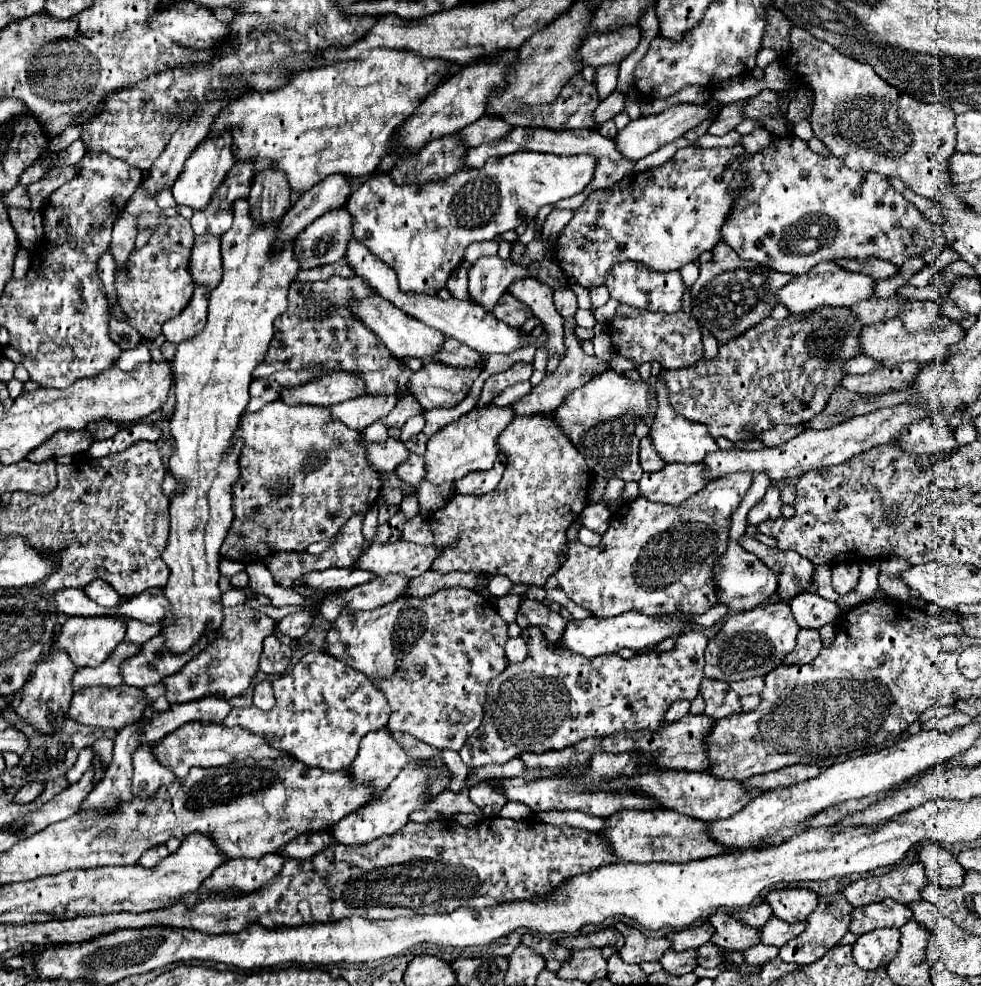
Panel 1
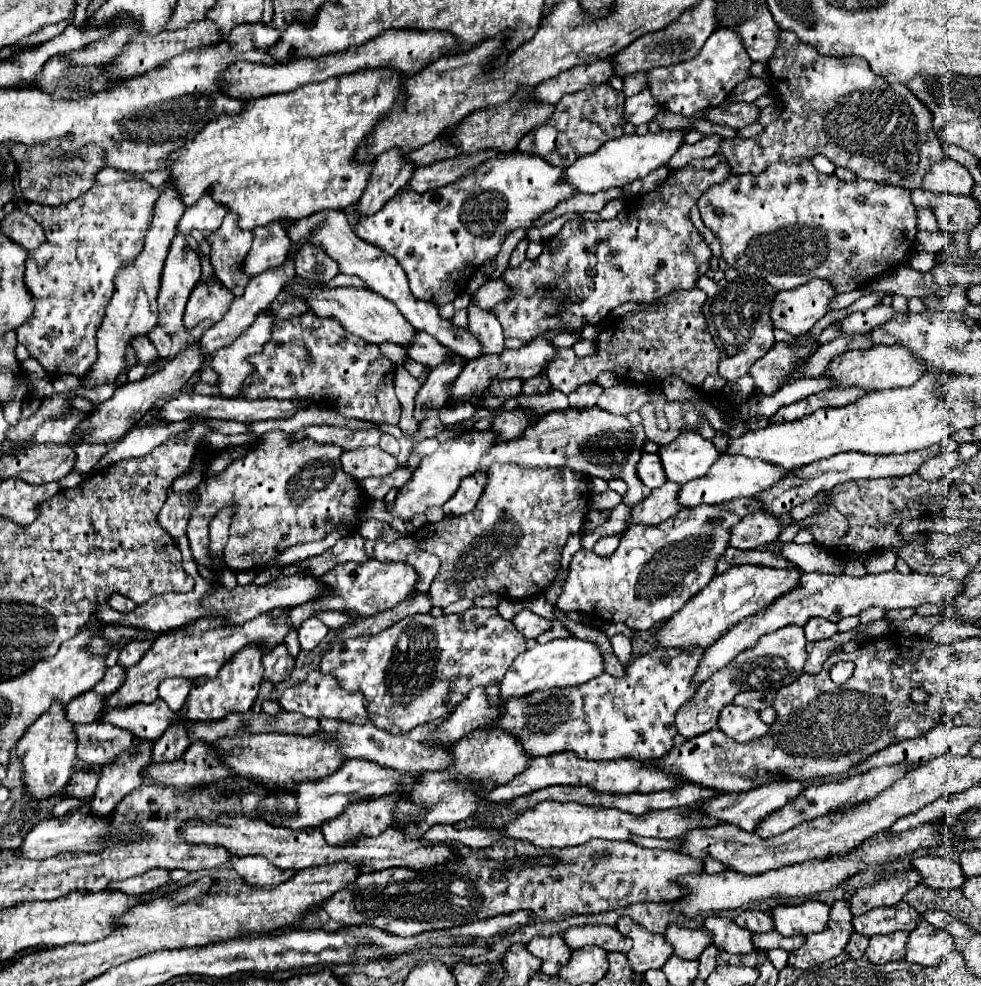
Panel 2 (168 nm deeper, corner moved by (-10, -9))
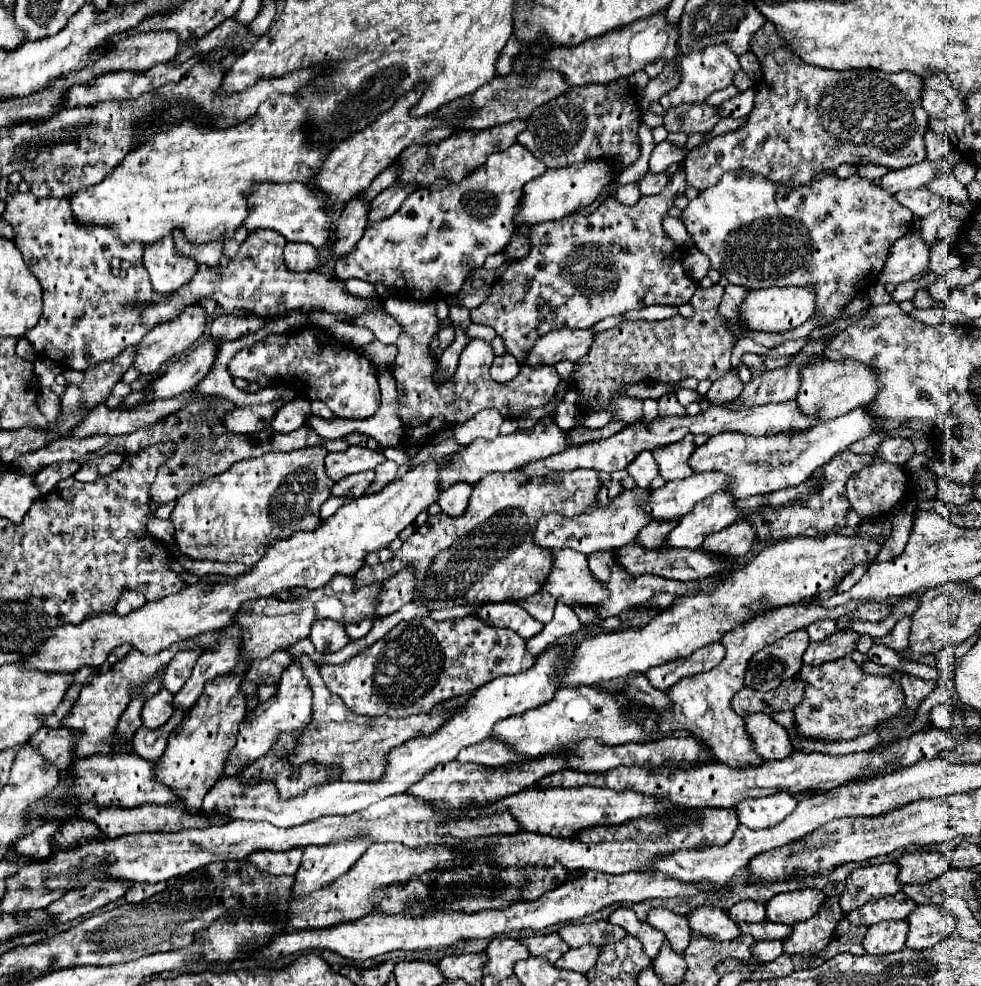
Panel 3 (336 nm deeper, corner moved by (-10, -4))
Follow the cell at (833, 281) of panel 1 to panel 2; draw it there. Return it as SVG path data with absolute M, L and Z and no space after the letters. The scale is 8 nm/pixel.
M810 280L794 290L782 290L772 300L772 326L792 336L800 336L828 312L828 300L832 296L834 290L830 282L822 280Z

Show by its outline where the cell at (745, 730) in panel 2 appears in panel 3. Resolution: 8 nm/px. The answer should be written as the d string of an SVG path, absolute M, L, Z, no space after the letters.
M750 713L750 717L742 717L746 725L746 733L754 741L754 751L764 759L782 759L792 751L792 743L788 739L788 731L772 721L770 715Z

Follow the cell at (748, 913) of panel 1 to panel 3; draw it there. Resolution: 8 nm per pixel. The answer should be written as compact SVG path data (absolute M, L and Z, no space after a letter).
M740 901L736 903L730 911L728 911L730 919L734 919L736 923L758 923L758 921L764 921L766 919L766 911L764 911L764 905L762 903L756 903L756 901Z

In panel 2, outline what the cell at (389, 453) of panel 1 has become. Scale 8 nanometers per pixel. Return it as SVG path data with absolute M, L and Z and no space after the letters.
M380 446L348 450L340 456L342 470L354 480L370 478L370 476L386 476L396 470L398 462L394 456L380 450Z

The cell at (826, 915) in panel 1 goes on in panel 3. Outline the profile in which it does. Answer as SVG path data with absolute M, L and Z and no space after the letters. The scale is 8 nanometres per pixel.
M838 895L828 897L812 919L794 925L792 935L786 937L786 941L782 941L784 953L790 957L792 955L814 957L822 949L826 949L838 921L842 921L842 917L844 917L844 911L840 909L838 901L840 901Z

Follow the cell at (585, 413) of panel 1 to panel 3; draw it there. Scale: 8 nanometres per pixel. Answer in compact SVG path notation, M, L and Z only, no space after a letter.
M556 421L550 423L536 423L534 427L528 429L518 429L510 435L498 435L494 441L472 441L470 445L466 445L464 451L454 453L452 455L452 463L448 463L442 473L440 473L440 483L442 483L442 491L448 489L450 485L464 481L474 485L476 481L480 481L486 473L492 471L512 471L512 469L520 469L522 465L528 465L530 461L540 461L546 459L548 455L560 453L562 449L566 449L568 445L572 445L572 437L570 437L570 429L560 429L556 425Z

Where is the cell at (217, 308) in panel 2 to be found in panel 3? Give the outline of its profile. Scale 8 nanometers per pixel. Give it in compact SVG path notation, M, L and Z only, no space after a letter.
M190 305L190 309L186 309L186 313L182 313L182 317L178 317L178 321L170 321L170 325L158 325L158 329L152 329L138 343L138 351L136 351L136 357L134 357L134 367L138 371L142 371L144 375L156 373L160 369L160 365L166 363L170 357L180 355L180 353L188 351L190 347L194 347L194 343L198 343L204 337L206 325L208 325L206 309L202 305Z

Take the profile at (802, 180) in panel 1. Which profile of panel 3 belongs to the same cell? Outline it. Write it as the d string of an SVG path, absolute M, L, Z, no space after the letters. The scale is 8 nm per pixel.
M738 169L722 175L718 185L700 191L700 195L682 211L682 221L696 247L708 255L710 265L730 283L746 289L786 285L812 287L816 291L816 309L822 311L826 319L832 319L848 299L872 287L894 241L910 233L914 213L904 205L898 205L892 193L886 193L874 181L858 175L838 179L832 173L818 173L810 185L782 189L782 185L774 185L772 181L766 181L766 177L758 177L758 173Z

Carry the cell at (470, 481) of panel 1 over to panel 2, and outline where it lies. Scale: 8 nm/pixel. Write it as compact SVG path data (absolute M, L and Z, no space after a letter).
M474 474L470 478L464 478L456 490L456 494L442 506L446 516L462 516L466 512L472 512L478 498L482 496L482 490L486 486L486 474Z

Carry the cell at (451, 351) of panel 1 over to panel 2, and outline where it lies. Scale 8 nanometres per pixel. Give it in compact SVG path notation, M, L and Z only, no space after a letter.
M416 332L414 338L404 346L404 350L414 362L420 362L428 368L442 364L446 360L446 356L450 354L442 344L438 344L426 332Z

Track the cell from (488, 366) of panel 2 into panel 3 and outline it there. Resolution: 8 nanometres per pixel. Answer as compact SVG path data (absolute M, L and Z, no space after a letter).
M556 329L554 333L546 333L534 343L530 349L530 357L522 363L528 367L544 367L556 365L562 359L578 361L584 357L592 345L592 331L590 329Z

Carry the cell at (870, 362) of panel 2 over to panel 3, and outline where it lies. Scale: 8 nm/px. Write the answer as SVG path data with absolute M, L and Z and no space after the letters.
M822 361L816 365L806 365L802 369L802 385L796 395L796 401L806 415L818 415L818 419L832 419L838 415L848 413L850 409L856 409L860 405L870 403L878 395L878 375L870 365L862 365L862 361L846 361L846 365L832 365L832 361Z

